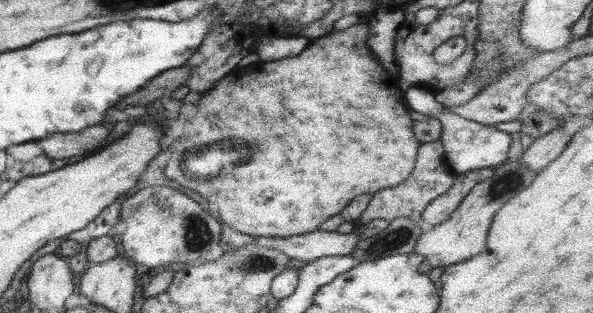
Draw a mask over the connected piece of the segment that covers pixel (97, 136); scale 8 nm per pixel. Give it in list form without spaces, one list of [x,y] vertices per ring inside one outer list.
[[[94,124],[80,132],[54,133],[36,142],[42,146],[42,153],[46,156],[64,159],[83,152],[94,153],[110,133],[110,128],[107,124]]]

